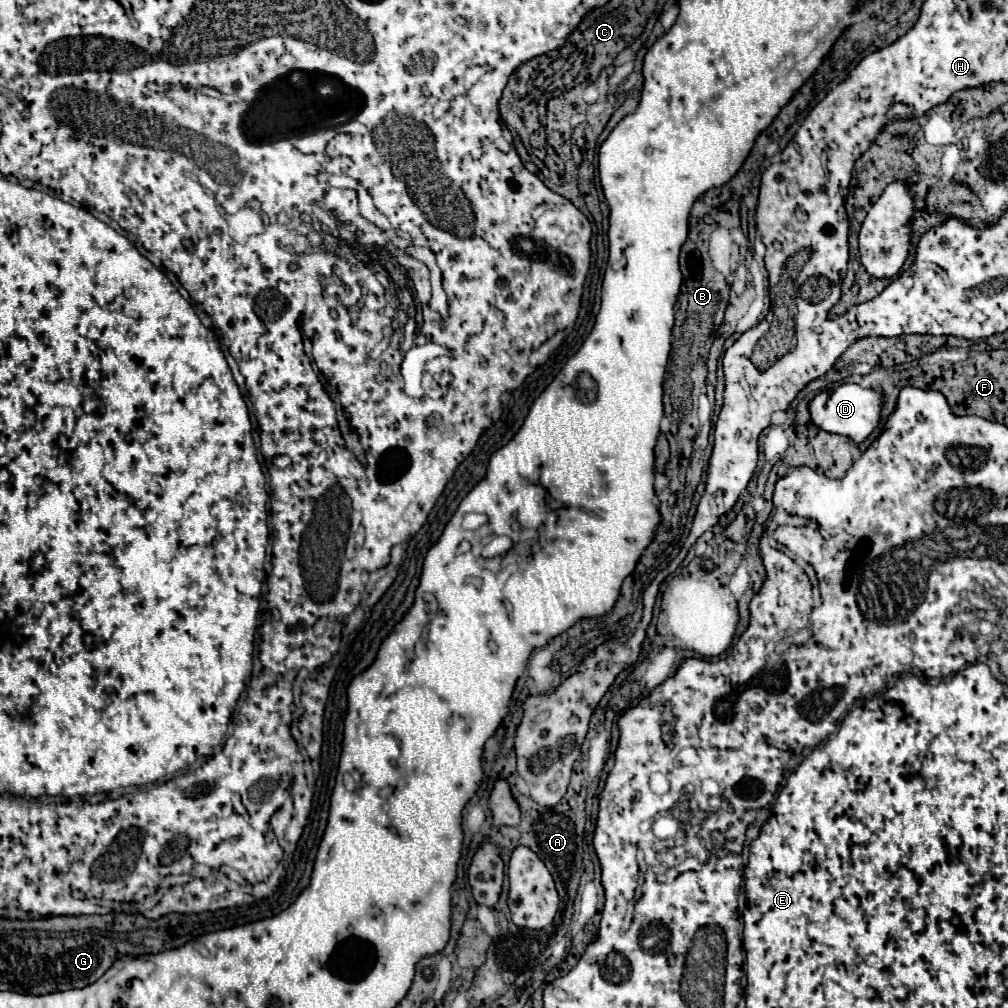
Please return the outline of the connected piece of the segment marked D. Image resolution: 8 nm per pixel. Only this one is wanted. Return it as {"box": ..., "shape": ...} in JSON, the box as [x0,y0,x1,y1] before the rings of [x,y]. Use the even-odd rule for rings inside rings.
{"box":[808,383,882,443],"shape":[[[854,383],[838,385],[830,393],[822,391],[808,403],[810,421],[816,427],[820,427],[822,431],[828,431],[828,433],[844,435],[844,437],[852,439],[854,443],[862,443],[876,429],[876,425],[880,421],[880,407],[882,407],[880,393],[860,387],[860,385],[854,385]]]}

